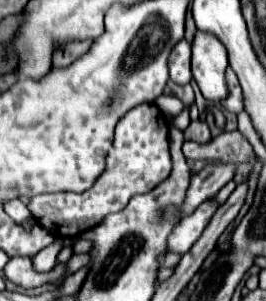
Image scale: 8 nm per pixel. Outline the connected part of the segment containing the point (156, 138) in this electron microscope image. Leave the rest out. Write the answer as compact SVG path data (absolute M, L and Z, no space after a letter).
M141 104L129 110L115 128L113 148L107 156L105 172L95 180L93 188L83 194L39 194L29 202L29 210L35 220L49 230L53 236L75 238L97 226L107 214L119 212L127 206L127 202L137 194L151 192L157 184L161 184L171 174L171 156L169 156L169 124L163 112L155 104Z

